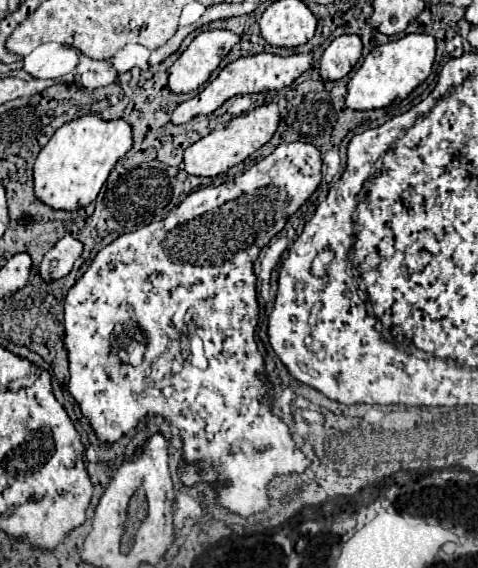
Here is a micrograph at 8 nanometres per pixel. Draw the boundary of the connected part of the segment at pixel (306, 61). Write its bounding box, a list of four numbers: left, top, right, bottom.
[171,53,313,123]

